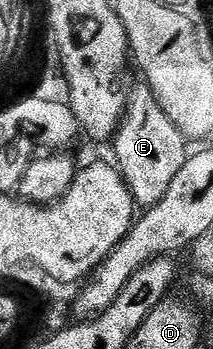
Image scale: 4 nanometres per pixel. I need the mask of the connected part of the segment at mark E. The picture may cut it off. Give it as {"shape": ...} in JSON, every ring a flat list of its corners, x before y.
{"shape":[[140,85,133,95,131,92,124,117,116,129,115,143,115,166,130,189,133,204,140,209,150,208,166,197,170,181,178,177,178,169,182,169,190,154,189,148,184,148,184,134,170,121,170,117,166,117,166,113,162,113,154,93,146,85]]}

